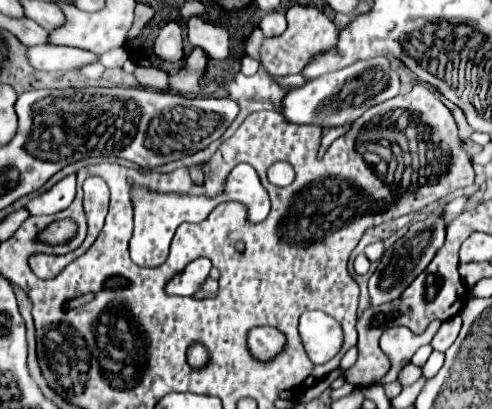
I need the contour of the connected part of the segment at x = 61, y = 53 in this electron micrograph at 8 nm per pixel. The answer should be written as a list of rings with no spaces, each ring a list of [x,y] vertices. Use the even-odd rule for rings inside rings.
[[[51,43],[33,45],[27,49],[27,61],[35,71],[73,71],[97,59],[99,57],[89,51],[63,47],[63,45],[51,45]]]

